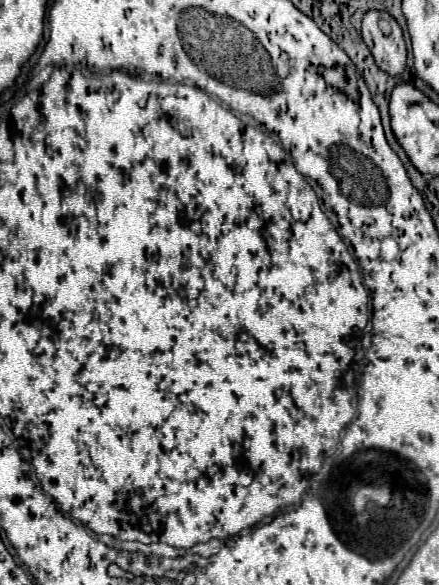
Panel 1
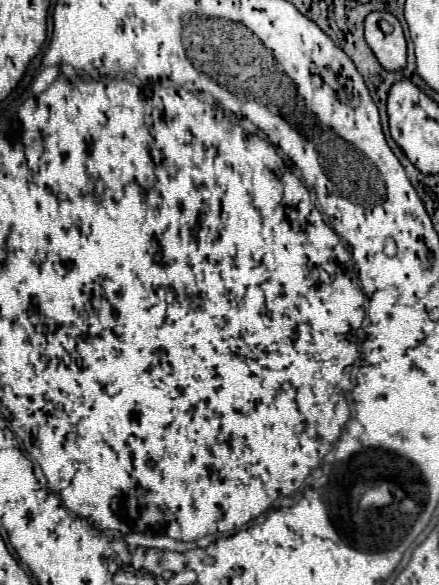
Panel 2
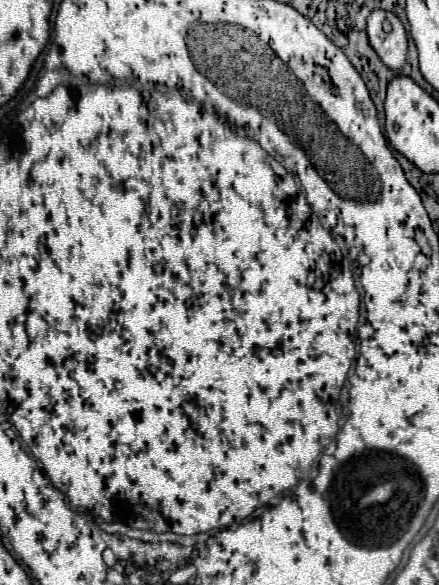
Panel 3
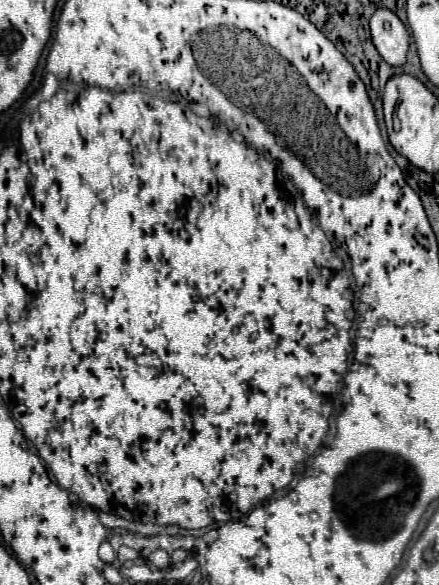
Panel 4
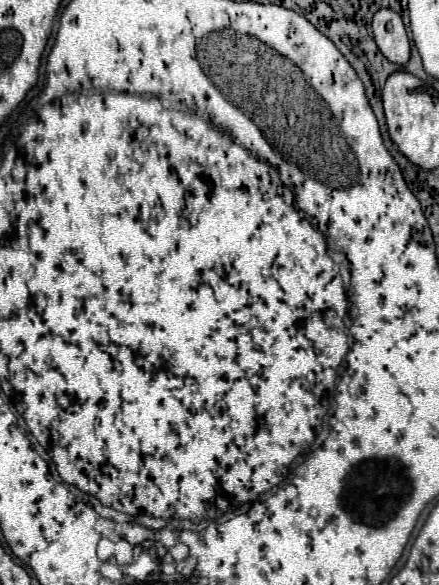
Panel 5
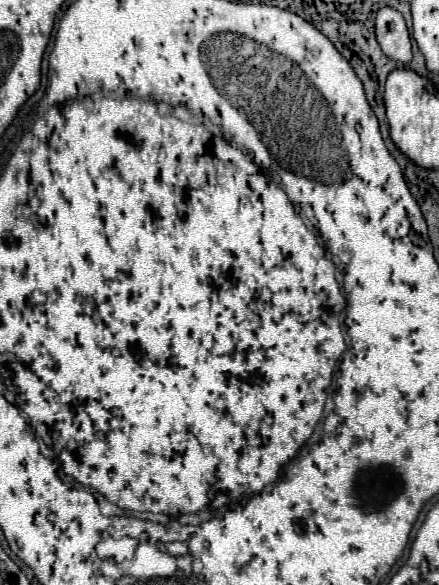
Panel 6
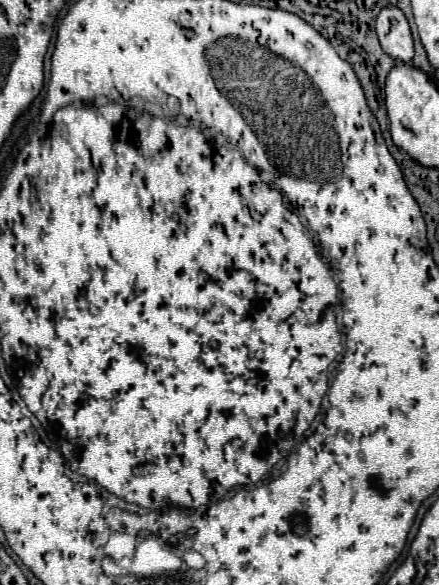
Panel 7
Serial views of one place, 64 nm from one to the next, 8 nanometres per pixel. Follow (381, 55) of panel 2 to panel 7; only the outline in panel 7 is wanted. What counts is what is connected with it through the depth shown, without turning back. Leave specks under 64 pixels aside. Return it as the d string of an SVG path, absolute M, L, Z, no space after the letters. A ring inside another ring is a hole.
M396 6L382 8L376 18L376 32L378 32L378 40L382 44L382 50L390 58L402 60L402 62L412 60L412 56L414 56L412 32L410 32L408 20L400 8L396 8Z

